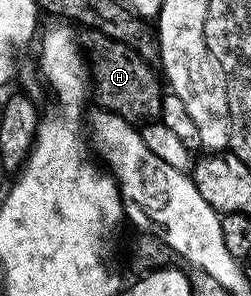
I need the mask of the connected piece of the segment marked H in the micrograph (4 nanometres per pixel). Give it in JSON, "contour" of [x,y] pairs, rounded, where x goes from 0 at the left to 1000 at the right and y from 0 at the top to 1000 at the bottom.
{"contour":[[[347,98],[327,111],[335,118],[323,118],[323,169],[355,230],[355,280],[371,297],[371,334],[394,345],[382,351],[406,372],[474,389],[510,409],[586,409],[629,392],[657,307],[622,230],[582,213],[514,152],[402,105]]]}

